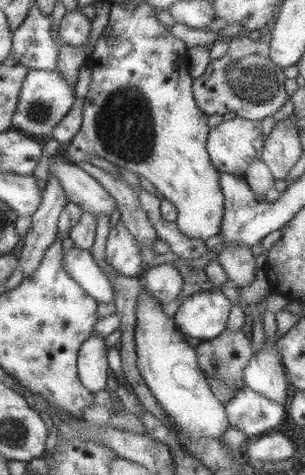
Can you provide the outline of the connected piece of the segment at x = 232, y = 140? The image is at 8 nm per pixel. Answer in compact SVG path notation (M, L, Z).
M234 116L209 129L205 146L218 171L237 175L245 173L253 157L261 157L264 141L261 121Z

